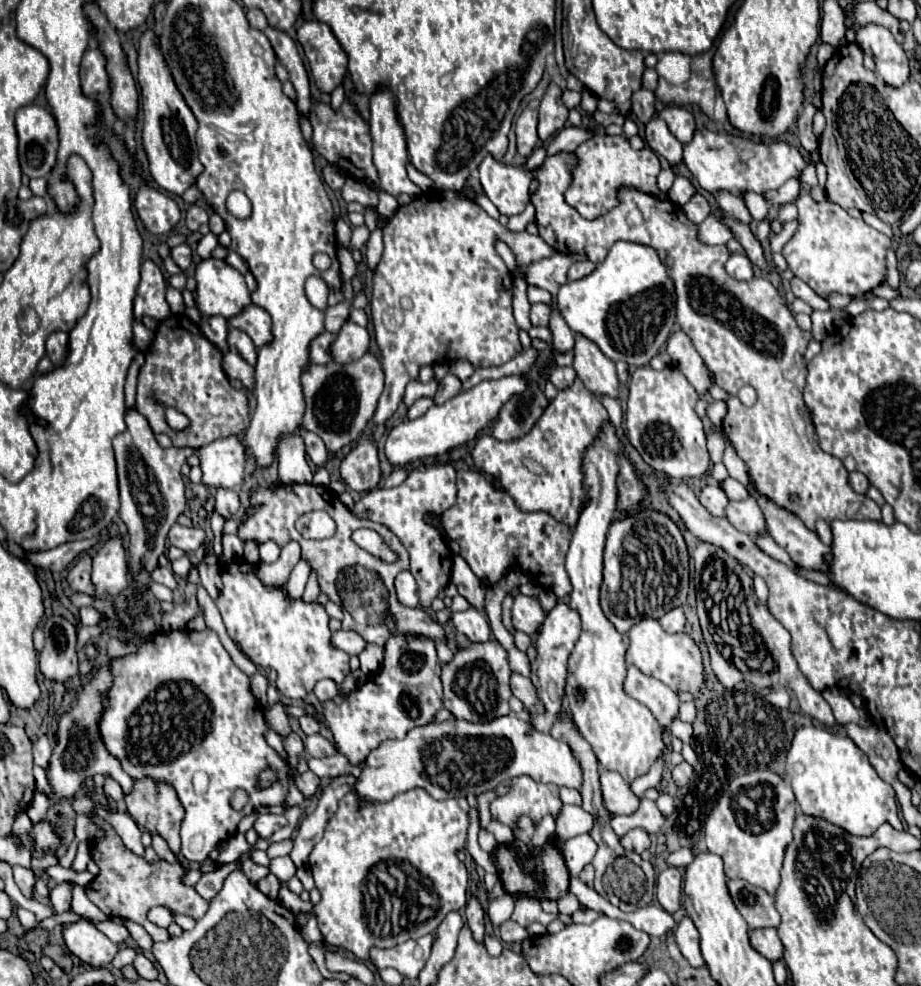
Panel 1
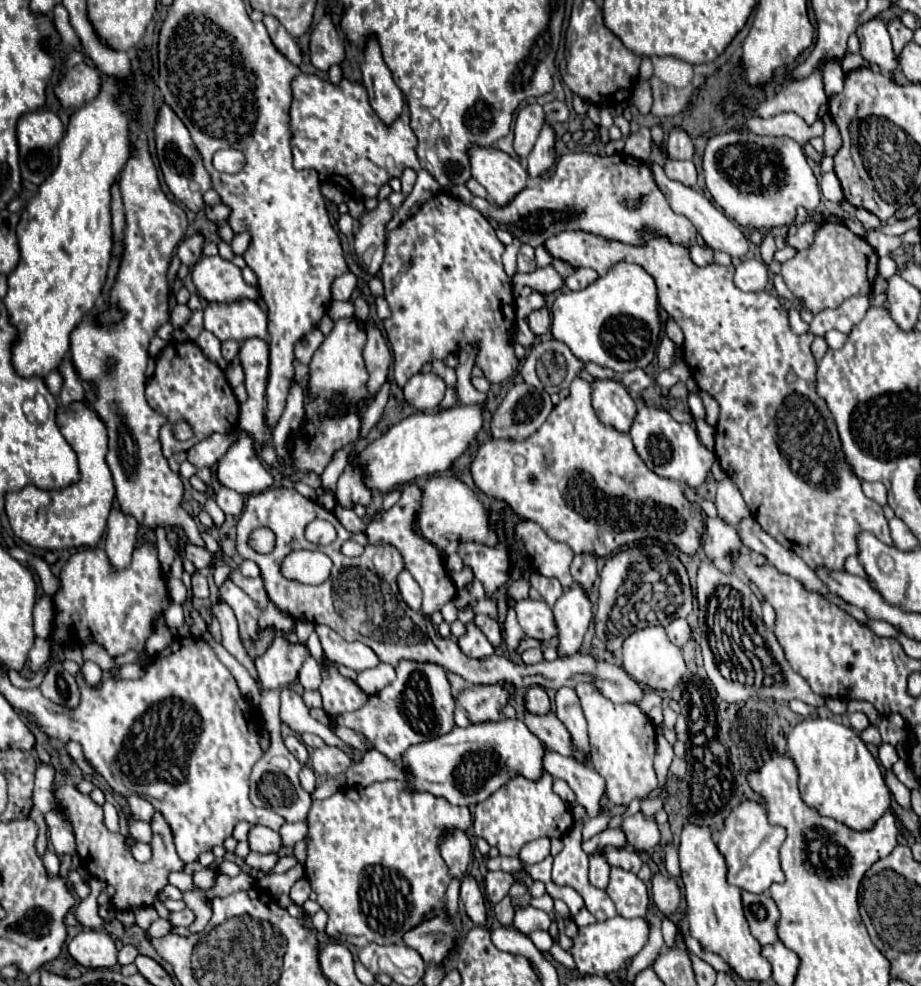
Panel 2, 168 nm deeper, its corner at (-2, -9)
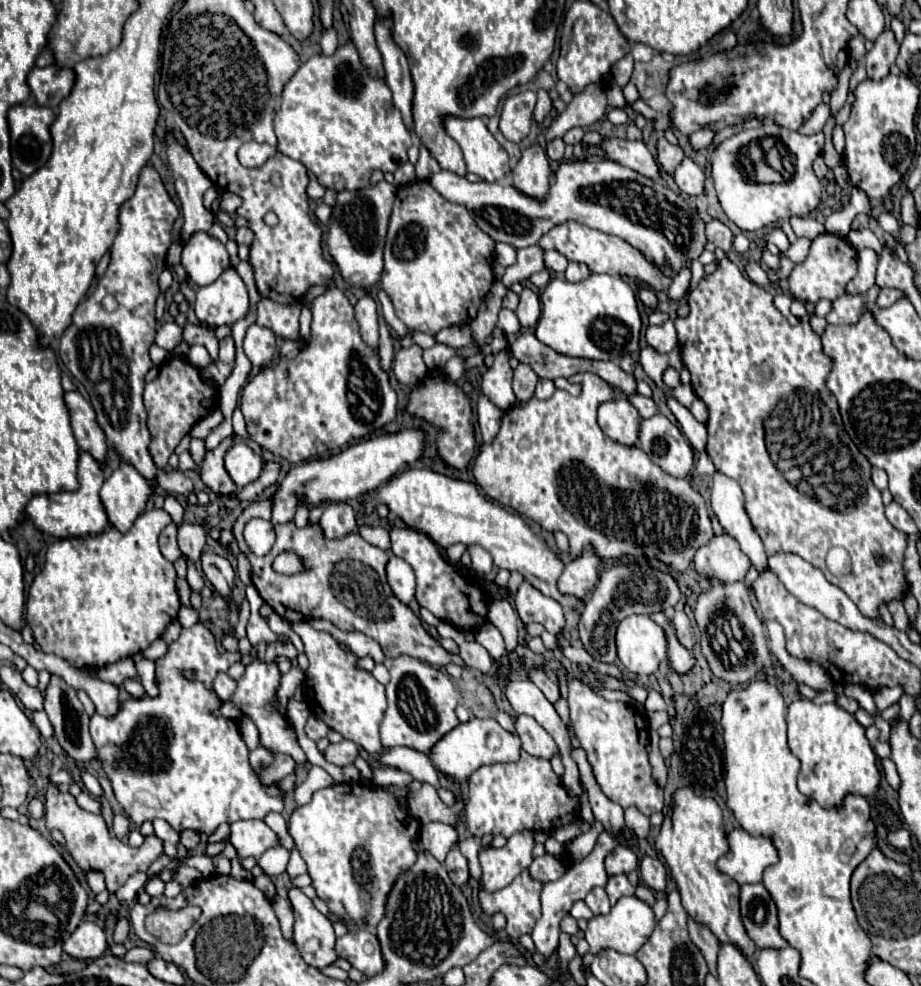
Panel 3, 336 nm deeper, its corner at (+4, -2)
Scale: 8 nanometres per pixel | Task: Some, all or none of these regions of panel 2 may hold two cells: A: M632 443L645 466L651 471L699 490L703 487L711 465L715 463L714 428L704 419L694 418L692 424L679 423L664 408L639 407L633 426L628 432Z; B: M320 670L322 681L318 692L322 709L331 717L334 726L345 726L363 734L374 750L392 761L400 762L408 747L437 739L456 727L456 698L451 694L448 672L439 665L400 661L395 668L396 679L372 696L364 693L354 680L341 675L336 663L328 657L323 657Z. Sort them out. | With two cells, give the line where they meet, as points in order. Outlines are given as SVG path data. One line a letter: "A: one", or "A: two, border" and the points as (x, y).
A: two, border (693, 423), (698, 440), (708, 450), (713, 452)
B: two, border (369, 695), (366, 702), (356, 710), (346, 711), (331, 718)

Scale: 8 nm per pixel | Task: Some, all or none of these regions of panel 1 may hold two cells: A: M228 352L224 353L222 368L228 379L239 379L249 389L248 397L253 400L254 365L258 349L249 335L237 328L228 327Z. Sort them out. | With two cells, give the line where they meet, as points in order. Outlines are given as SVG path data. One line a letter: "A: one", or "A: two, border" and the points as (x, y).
A: two, border (228, 351), (235, 351), (253, 365)

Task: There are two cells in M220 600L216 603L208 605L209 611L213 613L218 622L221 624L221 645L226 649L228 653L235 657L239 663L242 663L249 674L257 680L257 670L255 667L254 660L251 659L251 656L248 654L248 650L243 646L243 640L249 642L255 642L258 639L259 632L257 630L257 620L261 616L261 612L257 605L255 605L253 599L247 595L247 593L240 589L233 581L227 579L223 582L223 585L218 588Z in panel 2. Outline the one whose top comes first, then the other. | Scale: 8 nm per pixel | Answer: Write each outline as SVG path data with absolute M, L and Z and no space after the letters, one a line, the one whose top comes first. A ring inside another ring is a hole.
M230 579L223 582L223 585L218 590L220 600L227 603L233 610L233 613L235 613L241 639L255 642L259 636L257 620L261 616L262 611L258 609L253 599Z
M219 600L216 603L208 605L209 611L213 613L218 622L221 624L221 645L226 649L228 653L235 657L239 663L242 663L249 674L257 680L257 670L255 667L254 660L251 659L251 656L248 654L248 650L243 646L243 640L241 639L238 622L235 617L235 613L227 603L224 603L223 600Z

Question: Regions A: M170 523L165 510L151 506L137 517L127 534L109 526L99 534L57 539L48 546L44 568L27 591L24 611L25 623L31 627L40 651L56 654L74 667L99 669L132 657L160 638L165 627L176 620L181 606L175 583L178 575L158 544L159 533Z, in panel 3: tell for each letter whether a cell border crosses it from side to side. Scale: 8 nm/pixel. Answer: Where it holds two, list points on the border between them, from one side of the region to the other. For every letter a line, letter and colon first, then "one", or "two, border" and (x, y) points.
A: one

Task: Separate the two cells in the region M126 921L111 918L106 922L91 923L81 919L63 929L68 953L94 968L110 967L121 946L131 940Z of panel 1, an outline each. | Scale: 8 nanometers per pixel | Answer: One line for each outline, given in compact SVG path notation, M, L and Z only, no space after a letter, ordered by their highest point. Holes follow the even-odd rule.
M111 918L106 922L94 923L94 926L97 926L97 929L101 930L114 944L125 946L127 944L125 940L128 942L131 940L131 934L129 934L125 923L126 921L121 918Z
M86 919L70 923L62 933L68 953L94 968L110 967L121 947Z

